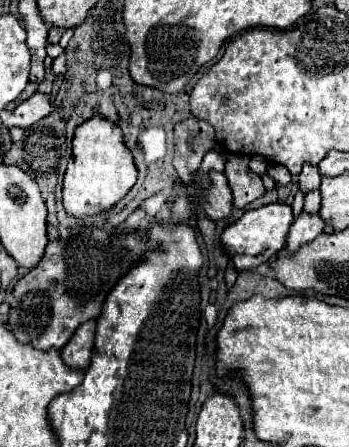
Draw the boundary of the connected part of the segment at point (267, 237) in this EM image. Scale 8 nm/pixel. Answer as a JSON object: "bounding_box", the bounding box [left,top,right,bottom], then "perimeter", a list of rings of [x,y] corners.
{"bounding_box":[222,202,294,270],"perimeter":[[[274,202],[258,210],[248,210],[238,222],[232,222],[222,232],[222,244],[228,248],[228,256],[234,262],[234,266],[238,270],[248,270],[274,258],[286,246],[286,238],[288,238],[292,222],[294,222],[294,216],[292,216],[290,204]]]}

